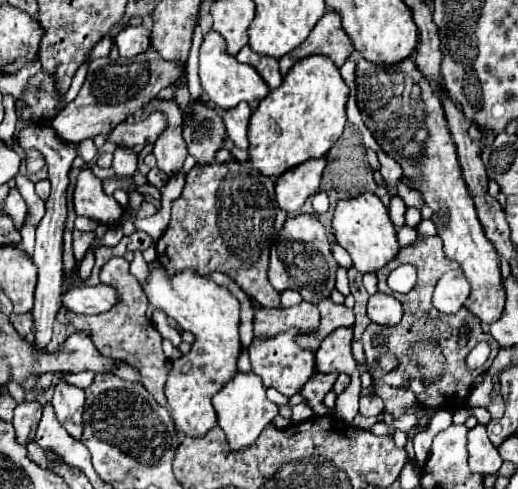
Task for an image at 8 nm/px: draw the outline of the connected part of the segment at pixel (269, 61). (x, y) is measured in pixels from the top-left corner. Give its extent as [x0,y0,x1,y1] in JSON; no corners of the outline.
[235,46,281,90]

